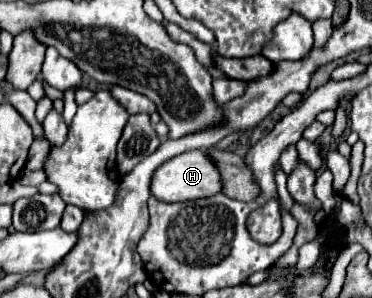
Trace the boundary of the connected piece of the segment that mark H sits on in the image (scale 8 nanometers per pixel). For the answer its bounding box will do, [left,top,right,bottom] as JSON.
[150,150,220,202]

